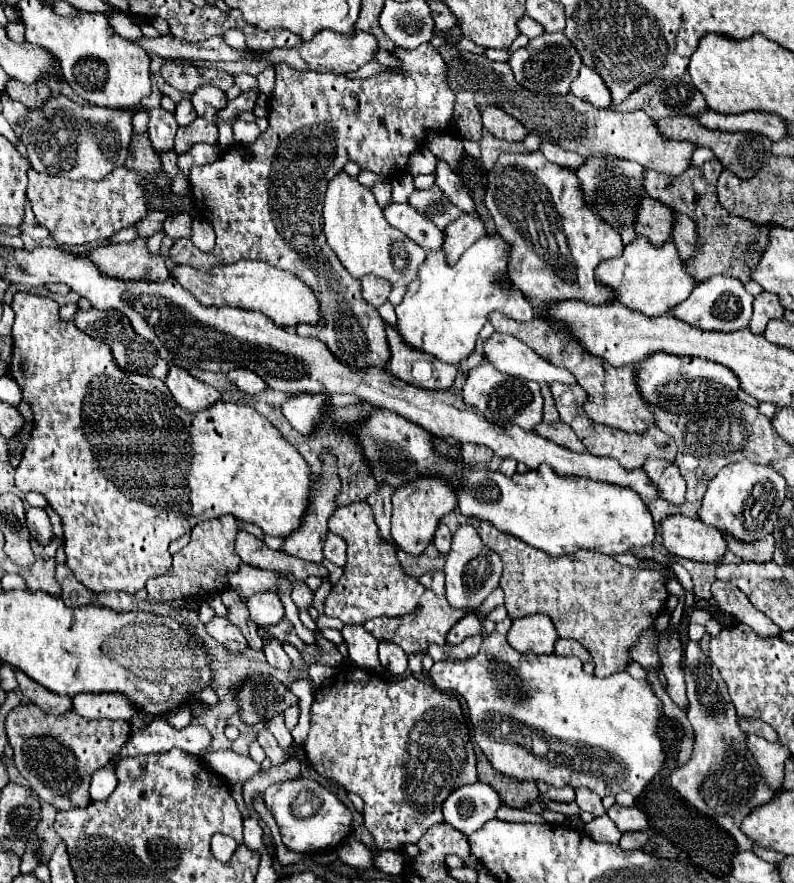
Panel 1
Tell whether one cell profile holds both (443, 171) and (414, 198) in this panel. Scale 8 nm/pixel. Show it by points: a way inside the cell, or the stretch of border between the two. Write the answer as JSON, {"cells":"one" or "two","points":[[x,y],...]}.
{"cells":"two","points":[[436,184],[441,188],[441,191],[449,198],[449,201],[451,201],[451,203],[454,206],[457,206],[459,209],[461,209],[462,212]]}

